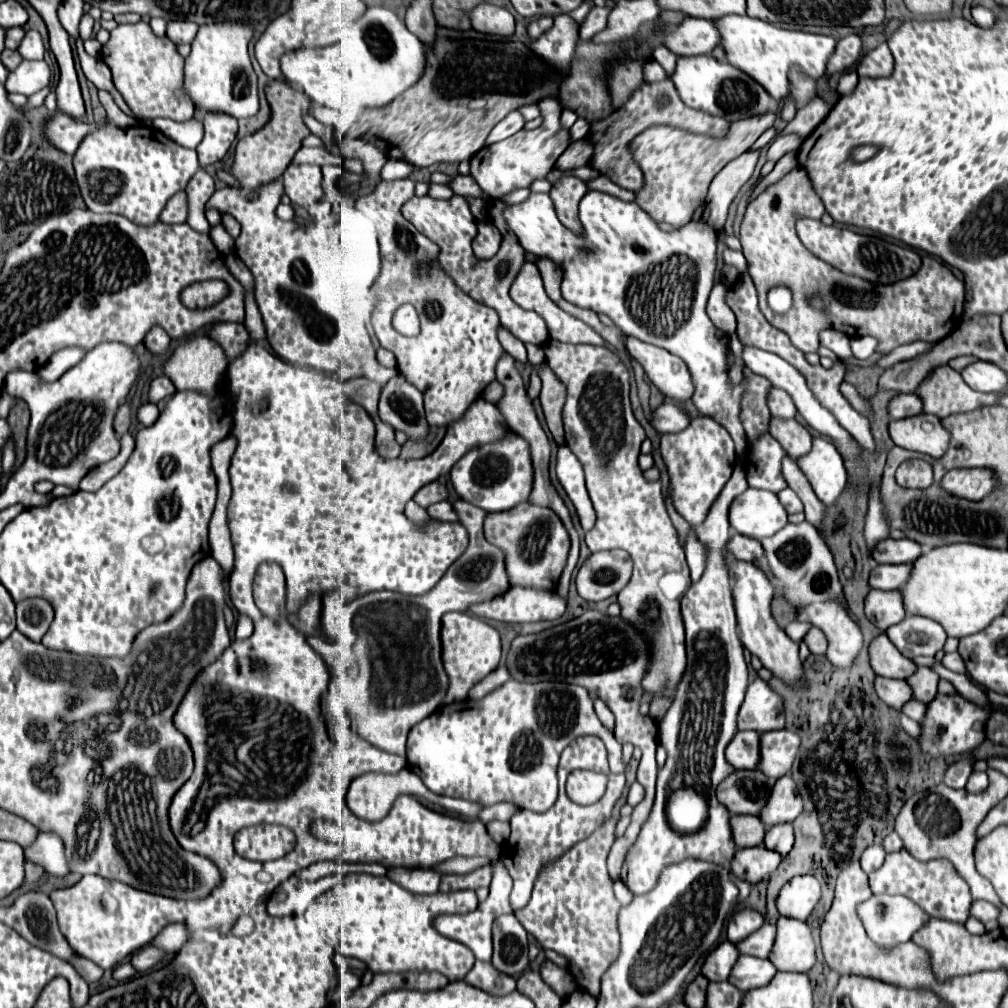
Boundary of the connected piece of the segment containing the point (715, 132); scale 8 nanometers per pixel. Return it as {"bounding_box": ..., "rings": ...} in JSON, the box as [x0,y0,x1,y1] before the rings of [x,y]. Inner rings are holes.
{"bounding_box":[590,80,728,190],"rings":[[[662,80],[662,82],[654,82],[654,84],[642,84],[634,96],[622,106],[618,108],[610,118],[594,122],[590,126],[590,140],[594,142],[594,156],[590,160],[590,166],[594,170],[598,170],[602,176],[608,176],[614,184],[626,188],[626,190],[640,190],[644,186],[644,175],[638,164],[634,162],[634,156],[630,152],[630,144],[634,140],[634,136],[638,136],[640,132],[644,132],[646,128],[650,128],[652,124],[666,124],[666,126],[676,126],[682,128],[686,132],[694,132],[694,134],[710,134],[710,136],[724,136],[724,132],[728,132],[728,122],[724,118],[718,116],[710,116],[706,112],[700,110],[692,110],[688,106],[682,104],[682,100],[678,98],[678,92],[672,84],[672,80]],[[666,98],[666,104],[660,106],[658,100]]]}

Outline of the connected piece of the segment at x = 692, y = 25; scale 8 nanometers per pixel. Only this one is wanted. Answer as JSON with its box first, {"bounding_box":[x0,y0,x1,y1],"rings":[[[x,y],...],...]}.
{"bounding_box":[662,16,720,56],"rings":[[[692,16],[684,18],[684,22],[676,28],[670,28],[662,40],[662,44],[676,56],[710,54],[718,42],[720,34],[716,32],[712,20]]]}

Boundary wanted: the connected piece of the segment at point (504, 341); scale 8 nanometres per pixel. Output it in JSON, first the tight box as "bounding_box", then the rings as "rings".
{"bounding_box":[498,330,528,364],"rings":[[[500,330],[500,332],[498,332],[498,340],[500,340],[502,348],[504,348],[504,350],[514,358],[514,360],[518,360],[518,362],[522,362],[522,364],[528,362],[524,344],[522,344],[516,336],[512,336],[508,330]]]}

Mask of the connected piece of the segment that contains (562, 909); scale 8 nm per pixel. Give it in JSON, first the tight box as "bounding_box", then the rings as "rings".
{"bounding_box":[514,818,622,998],"rings":[[[610,818],[590,838],[572,846],[554,866],[550,866],[538,878],[528,906],[514,912],[516,918],[520,920],[520,924],[526,928],[526,932],[530,932],[542,948],[554,950],[556,954],[560,954],[568,960],[568,972],[574,976],[576,984],[594,998],[598,998],[598,994],[600,994],[600,984],[602,984],[604,972],[610,968],[610,964],[620,954],[618,910],[622,908],[622,904],[614,896],[612,880],[608,876],[608,870],[606,870],[606,856],[616,840],[616,824],[618,824],[618,820]]]}

